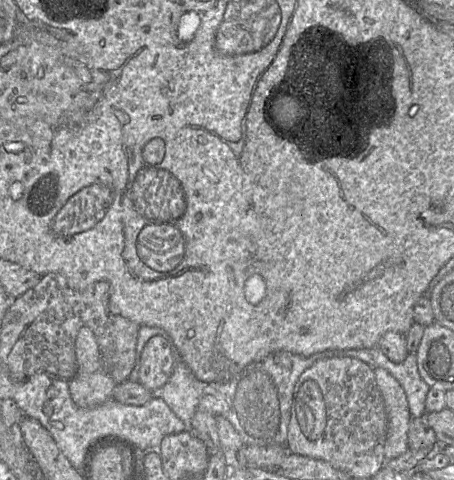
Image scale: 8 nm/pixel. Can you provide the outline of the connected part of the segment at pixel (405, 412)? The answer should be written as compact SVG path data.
M373 369L377 386L382 394L388 419L384 445L385 461L399 457L408 447L408 430L411 422L406 393L399 381L386 369Z

